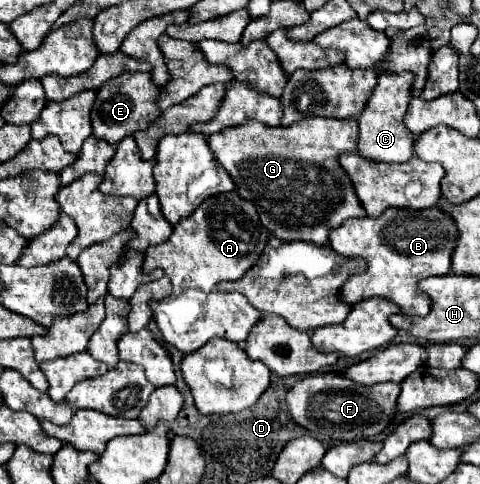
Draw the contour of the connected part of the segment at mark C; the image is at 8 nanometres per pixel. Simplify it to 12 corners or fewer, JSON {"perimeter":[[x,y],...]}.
{"perimeter":[[380,72],[358,118],[360,156],[404,162],[414,76]]}

